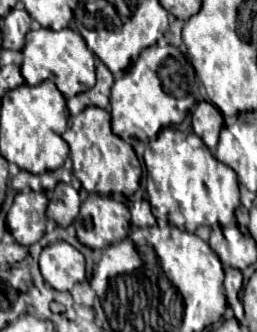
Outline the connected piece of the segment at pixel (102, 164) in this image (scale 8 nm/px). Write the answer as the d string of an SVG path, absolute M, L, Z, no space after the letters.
M88 106L80 114L70 116L68 130L62 134L62 138L68 142L69 157L74 162L72 172L88 192L96 192L104 196L122 194L129 197L138 190L142 168L130 144L132 138L127 142L112 132L110 114L106 110Z

